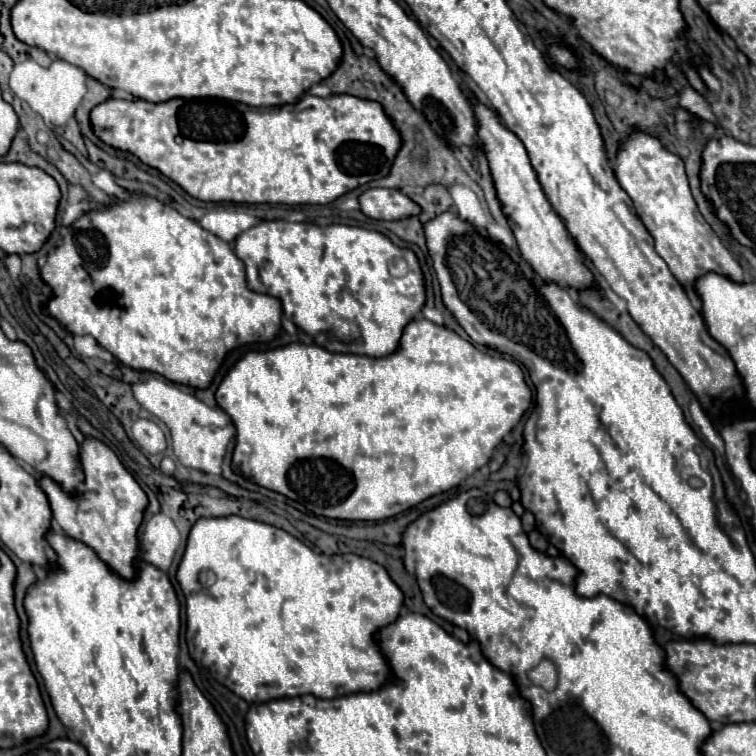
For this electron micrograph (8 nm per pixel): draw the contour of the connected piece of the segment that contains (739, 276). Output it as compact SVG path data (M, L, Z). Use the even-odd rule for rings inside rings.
M635 132L619 150L615 176L621 188L633 200L633 206L645 228L653 236L657 254L667 262L681 286L695 286L695 280L707 272L715 272L743 284L743 268L699 214L687 184L683 160L679 156L667 152L657 138Z

